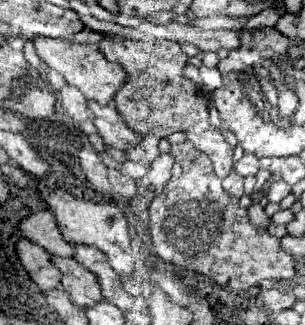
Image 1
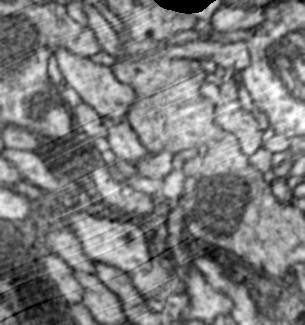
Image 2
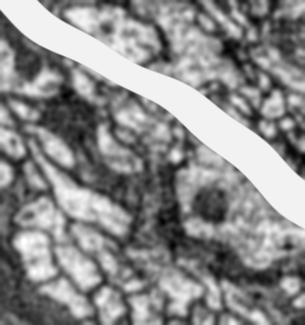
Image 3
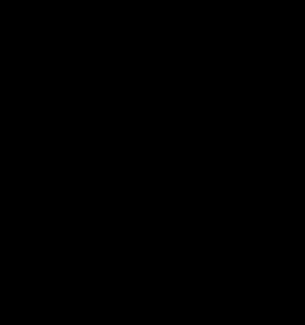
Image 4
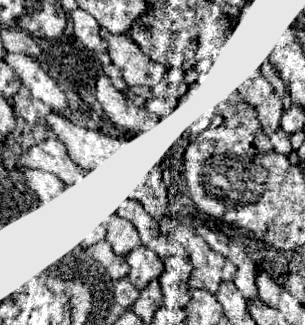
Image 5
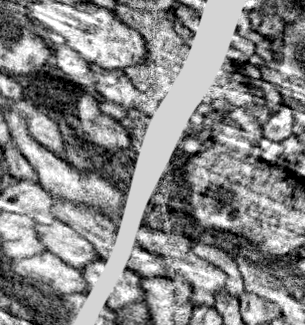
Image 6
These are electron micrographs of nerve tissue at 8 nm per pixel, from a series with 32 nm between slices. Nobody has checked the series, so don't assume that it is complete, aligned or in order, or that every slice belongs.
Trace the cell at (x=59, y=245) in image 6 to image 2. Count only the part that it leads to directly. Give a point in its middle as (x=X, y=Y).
(x=105, y=307)

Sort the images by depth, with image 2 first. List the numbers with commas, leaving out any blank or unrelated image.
2, 1, 5, 3, 6

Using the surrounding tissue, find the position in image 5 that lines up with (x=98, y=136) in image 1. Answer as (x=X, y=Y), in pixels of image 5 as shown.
(x=114, y=68)

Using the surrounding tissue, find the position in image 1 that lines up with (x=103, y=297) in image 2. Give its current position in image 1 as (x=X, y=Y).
(x=84, y=280)

